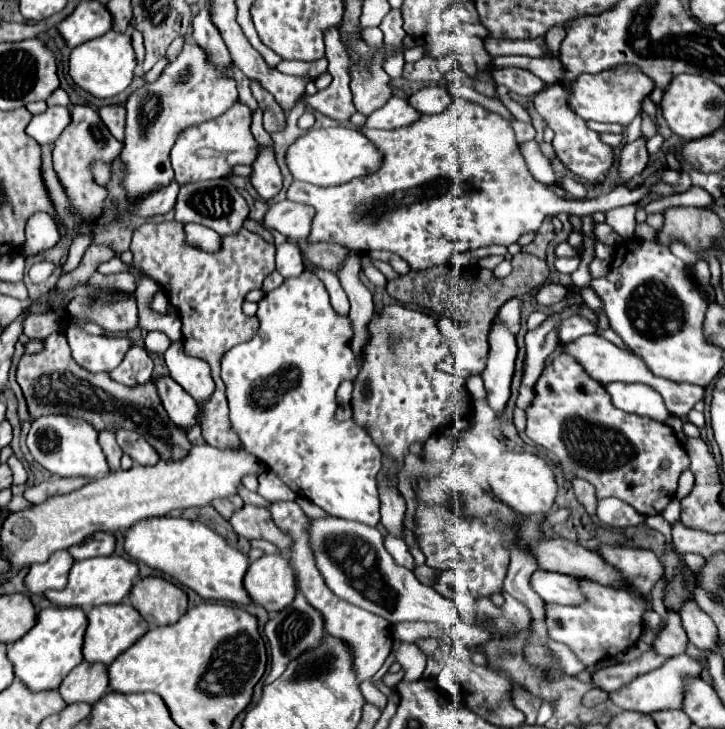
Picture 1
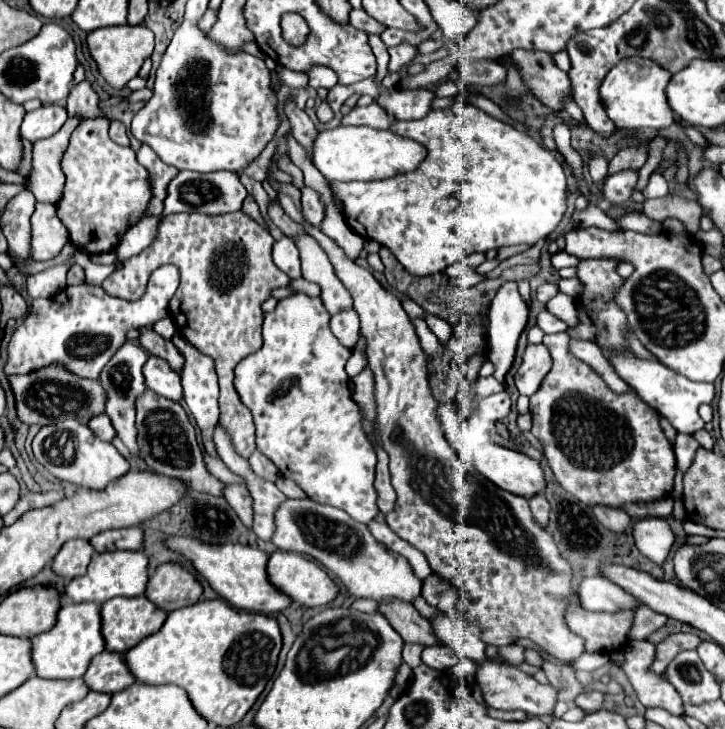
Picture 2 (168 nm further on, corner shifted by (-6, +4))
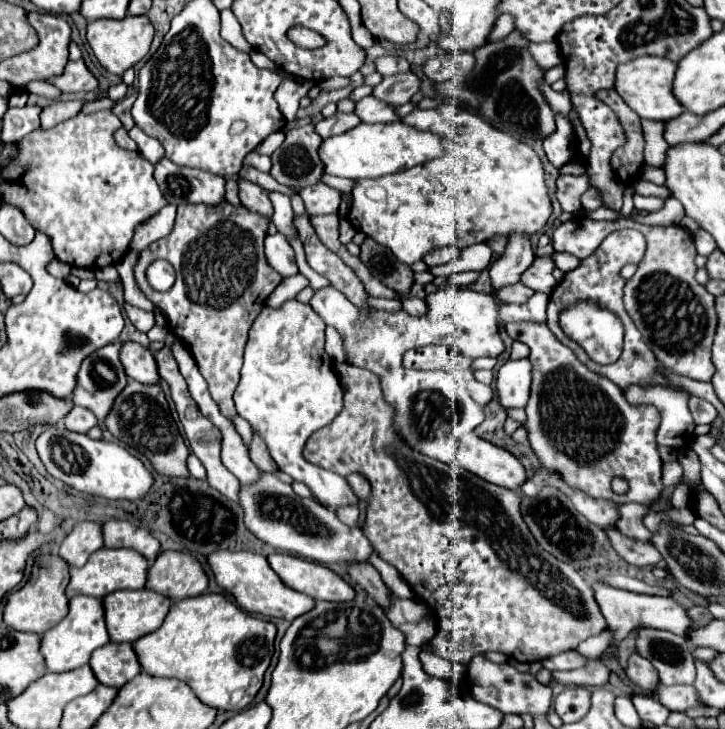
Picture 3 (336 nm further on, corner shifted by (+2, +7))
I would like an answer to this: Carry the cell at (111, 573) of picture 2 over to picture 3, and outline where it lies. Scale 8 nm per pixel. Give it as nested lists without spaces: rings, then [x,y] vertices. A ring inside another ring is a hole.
[[[103,547],[97,553],[93,553],[83,567],[71,569],[67,597],[71,599],[75,595],[91,595],[91,597],[101,599],[107,593],[113,593],[119,589],[141,589],[141,587],[145,587],[145,581],[147,581],[147,569],[149,569],[149,563],[145,557],[141,557],[141,553],[137,553],[133,549]]]

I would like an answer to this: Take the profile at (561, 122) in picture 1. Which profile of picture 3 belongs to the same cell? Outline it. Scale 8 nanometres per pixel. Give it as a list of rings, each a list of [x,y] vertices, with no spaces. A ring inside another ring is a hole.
[[[545,41],[545,43],[531,45],[529,51],[533,53],[535,61],[537,61],[543,69],[549,69],[549,67],[555,67],[555,65],[561,65],[561,63],[563,63],[557,41]]]

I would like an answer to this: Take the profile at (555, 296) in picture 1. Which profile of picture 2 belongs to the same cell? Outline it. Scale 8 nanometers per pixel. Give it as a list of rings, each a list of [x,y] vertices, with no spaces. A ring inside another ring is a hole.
[[[541,284],[539,288],[537,288],[537,294],[535,294],[535,298],[539,300],[539,302],[543,302],[543,304],[547,304],[553,296],[557,296],[559,294],[559,286],[557,284]]]

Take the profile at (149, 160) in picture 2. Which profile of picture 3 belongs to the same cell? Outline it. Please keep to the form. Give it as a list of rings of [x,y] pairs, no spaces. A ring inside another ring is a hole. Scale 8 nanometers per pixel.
[[[133,127],[133,129],[129,131],[129,137],[139,145],[139,151],[141,151],[141,155],[143,155],[147,161],[157,163],[157,161],[165,155],[165,151],[161,149],[161,143],[159,143],[157,139],[145,135],[139,127]]]

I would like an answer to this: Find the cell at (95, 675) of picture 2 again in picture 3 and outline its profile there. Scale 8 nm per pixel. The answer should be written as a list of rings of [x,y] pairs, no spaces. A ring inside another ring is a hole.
[[[131,643],[103,645],[93,653],[93,661],[89,665],[99,683],[117,689],[141,673],[141,665]]]

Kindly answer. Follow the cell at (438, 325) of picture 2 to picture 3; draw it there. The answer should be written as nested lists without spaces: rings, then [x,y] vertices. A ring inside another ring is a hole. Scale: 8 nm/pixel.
[[[403,297],[403,299],[401,299],[401,305],[403,305],[403,309],[405,309],[407,313],[411,313],[411,315],[425,315],[425,313],[427,313],[427,305],[425,305],[425,301],[419,299],[419,297]]]

